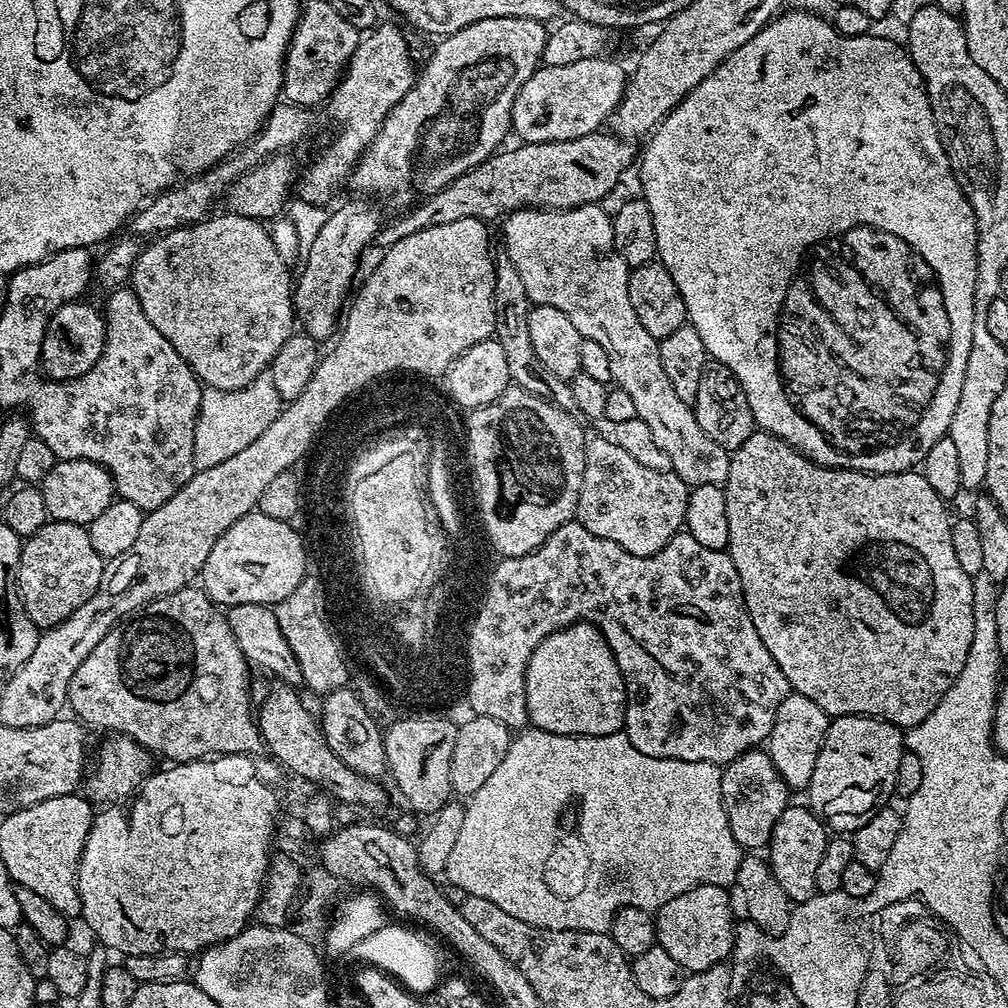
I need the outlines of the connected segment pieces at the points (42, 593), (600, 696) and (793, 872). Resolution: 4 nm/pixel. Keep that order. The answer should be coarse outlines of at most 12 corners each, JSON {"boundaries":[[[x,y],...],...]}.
{"boundaries":[[[49,519],[23,541],[16,581],[43,630],[100,588],[85,525]],[[567,624],[526,666],[533,728],[609,736],[628,691],[599,628]],[[790,806],[766,859],[789,901],[817,895],[830,846],[825,821]]]}

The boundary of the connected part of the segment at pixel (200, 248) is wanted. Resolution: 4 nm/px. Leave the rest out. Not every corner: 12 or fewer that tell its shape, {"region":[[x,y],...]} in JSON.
{"region":[[261,221],[157,235],[130,287],[201,385],[238,390],[294,334]]}

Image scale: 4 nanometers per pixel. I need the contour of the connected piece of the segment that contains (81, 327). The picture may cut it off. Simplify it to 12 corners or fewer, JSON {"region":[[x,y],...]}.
{"region":[[77,298],[50,318],[40,367],[73,380],[102,358],[104,313]]}

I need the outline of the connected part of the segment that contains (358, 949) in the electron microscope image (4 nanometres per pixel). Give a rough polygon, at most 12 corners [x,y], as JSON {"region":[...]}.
{"region":[[386,923],[347,959],[408,991],[439,985],[447,947],[427,929]]}

